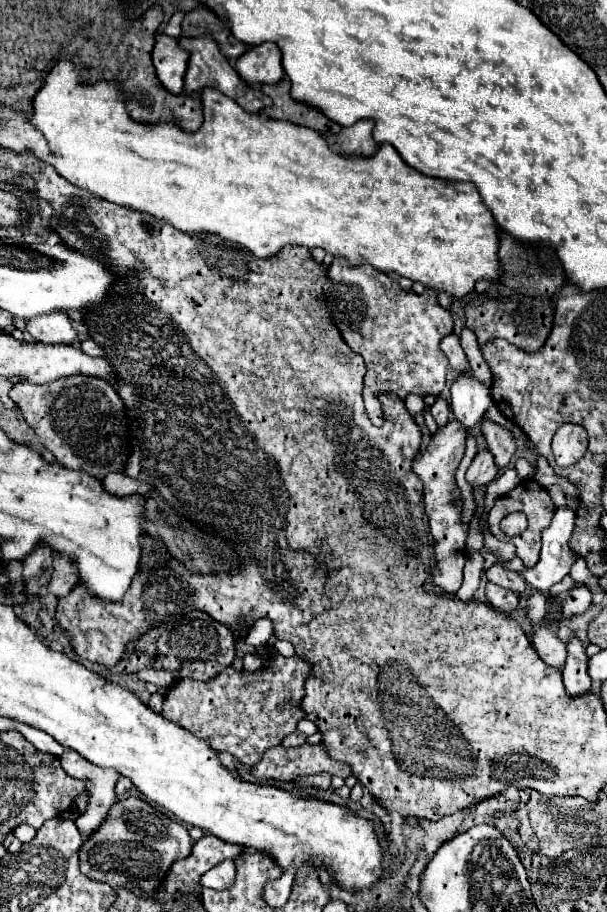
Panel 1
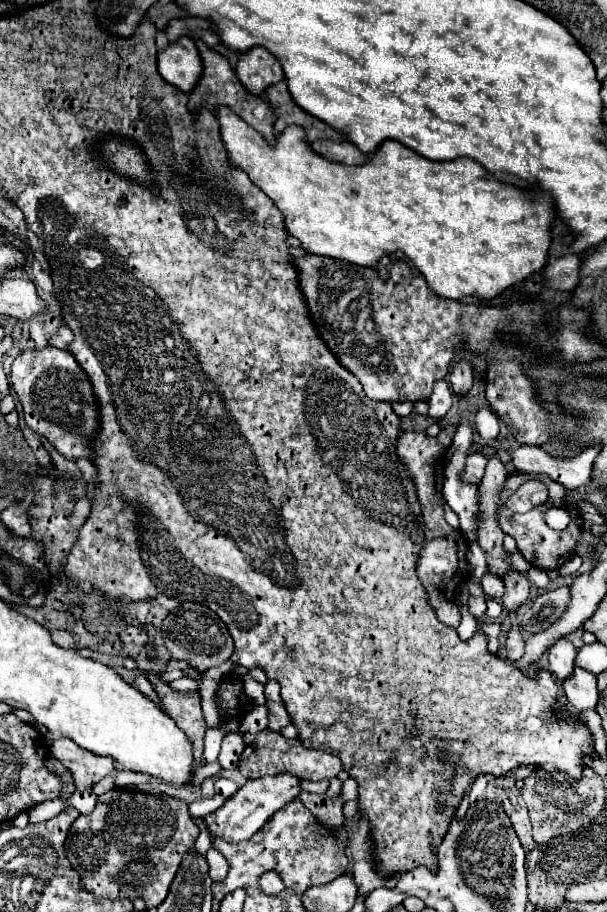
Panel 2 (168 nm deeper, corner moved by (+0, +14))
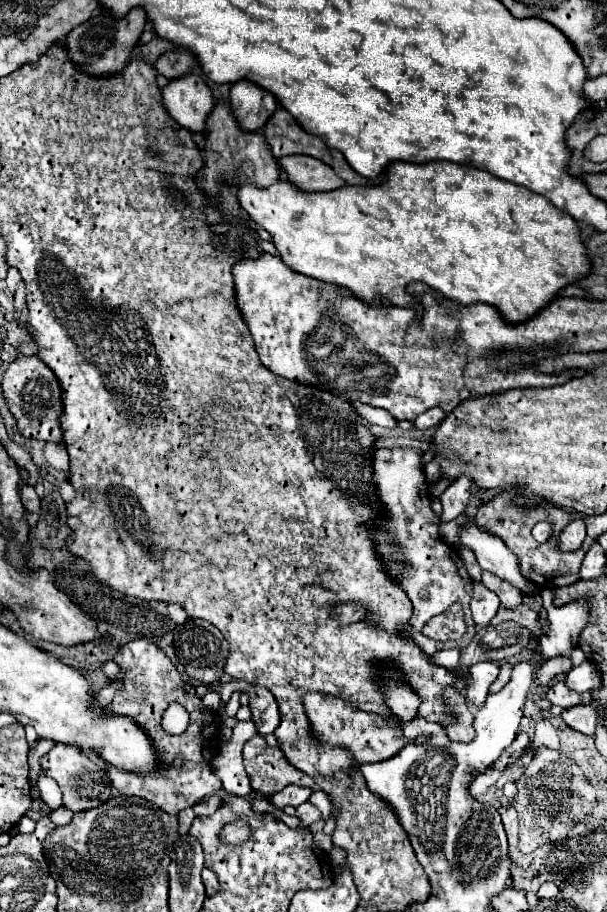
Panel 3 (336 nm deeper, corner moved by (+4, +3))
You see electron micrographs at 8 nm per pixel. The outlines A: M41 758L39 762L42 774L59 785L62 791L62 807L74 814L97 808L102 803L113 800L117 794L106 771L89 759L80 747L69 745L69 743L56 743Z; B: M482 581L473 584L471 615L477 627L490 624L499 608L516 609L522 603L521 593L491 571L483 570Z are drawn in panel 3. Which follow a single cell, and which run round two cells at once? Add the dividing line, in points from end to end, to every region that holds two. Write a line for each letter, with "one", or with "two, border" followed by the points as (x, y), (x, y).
A: one
B: two, border (481, 581), (496, 595), (501, 607)

